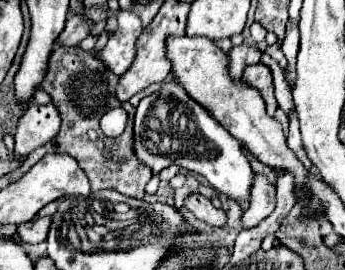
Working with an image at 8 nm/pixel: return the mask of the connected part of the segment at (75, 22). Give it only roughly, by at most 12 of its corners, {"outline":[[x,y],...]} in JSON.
{"outline":[[70,17],[56,45],[72,47],[88,37],[88,21]]}

